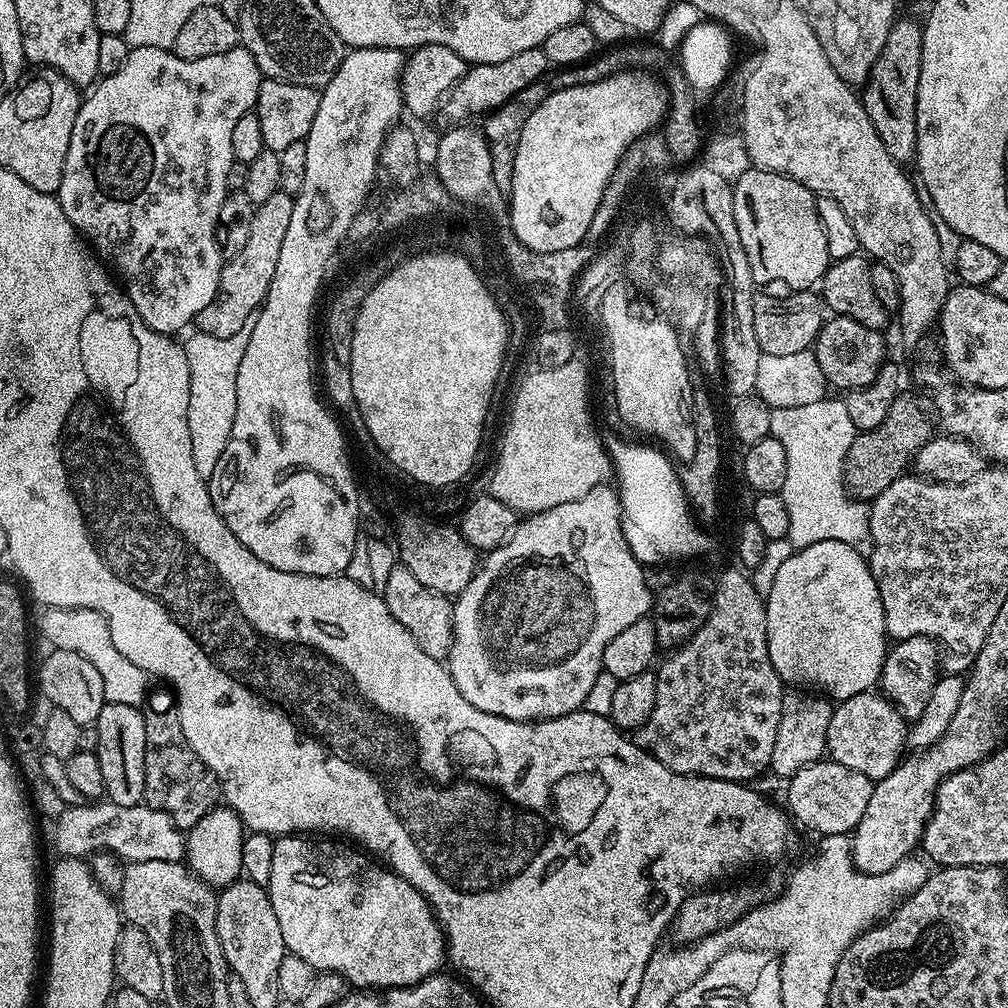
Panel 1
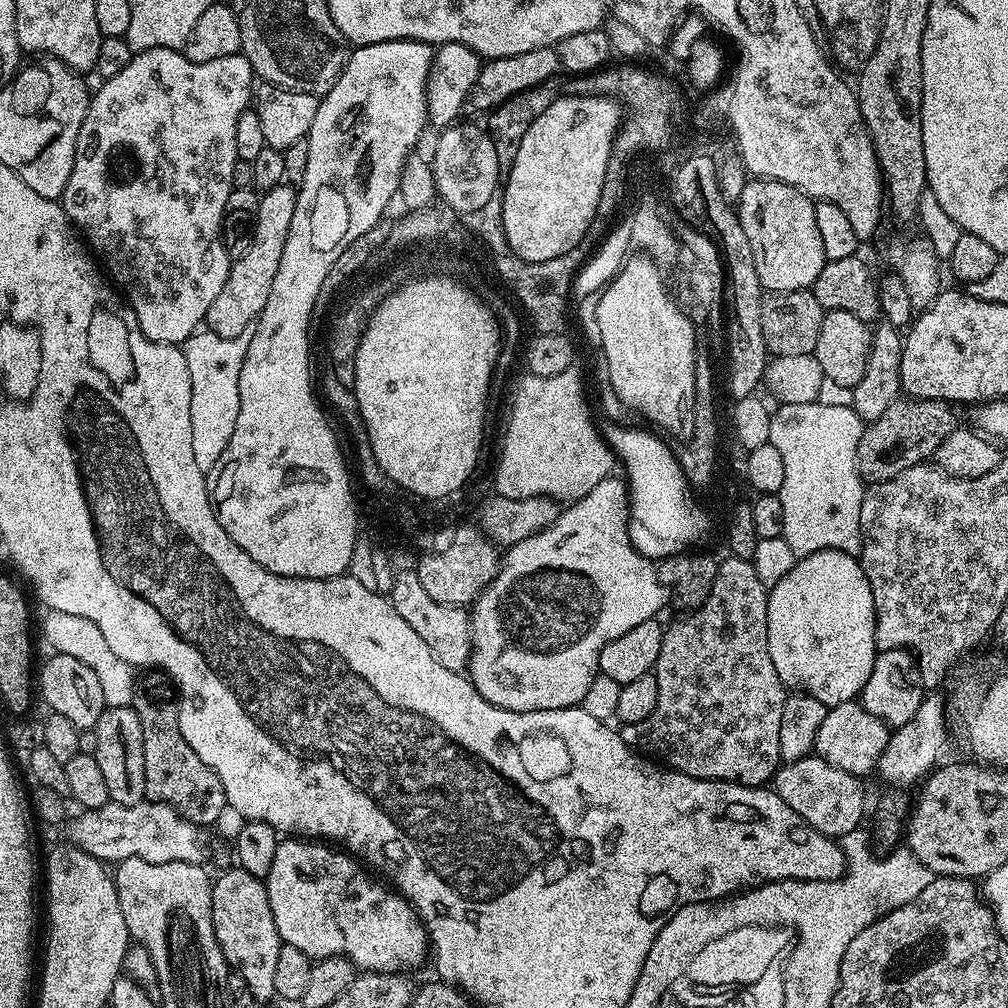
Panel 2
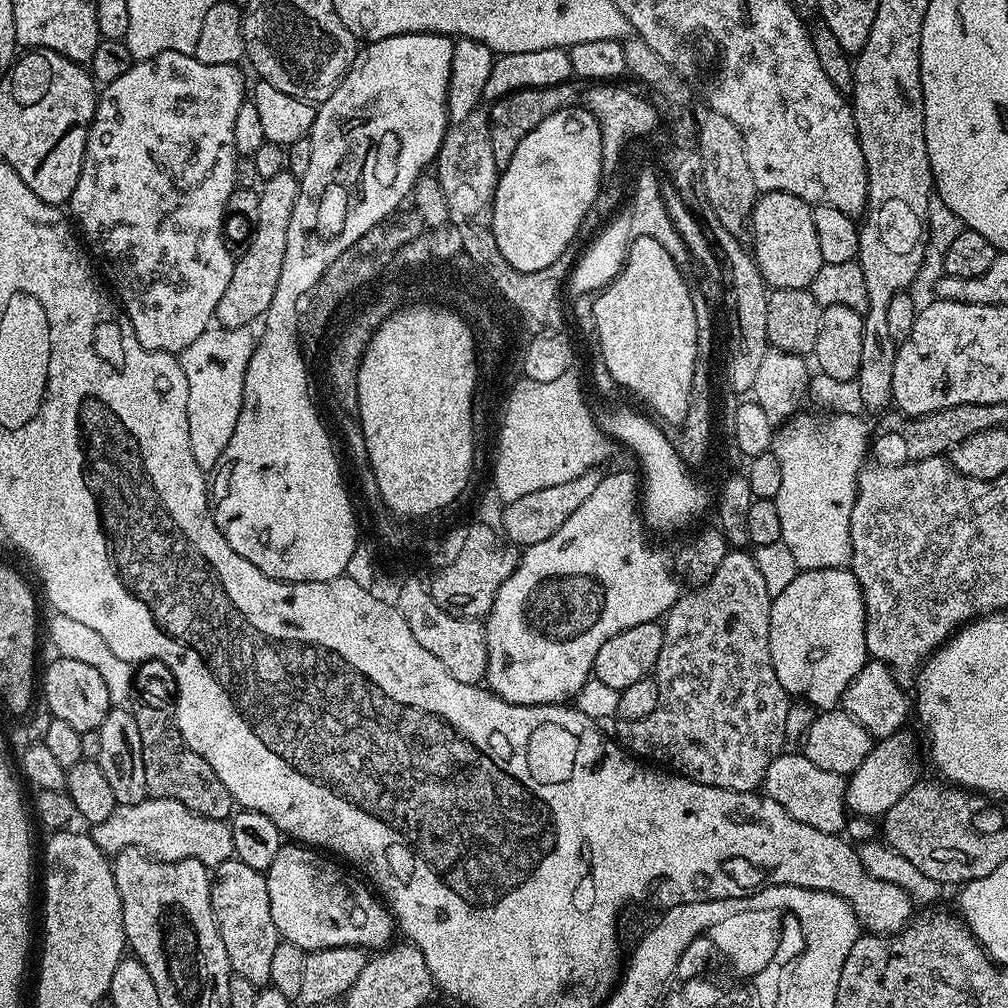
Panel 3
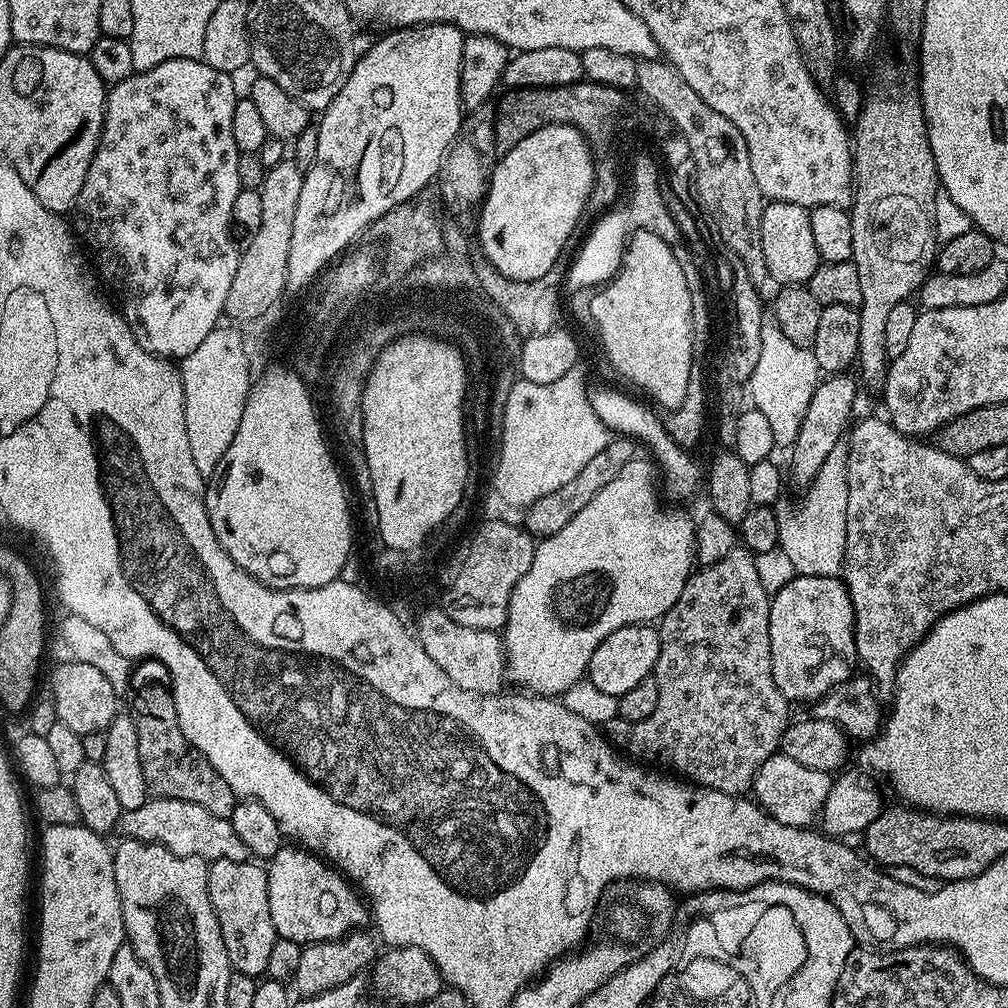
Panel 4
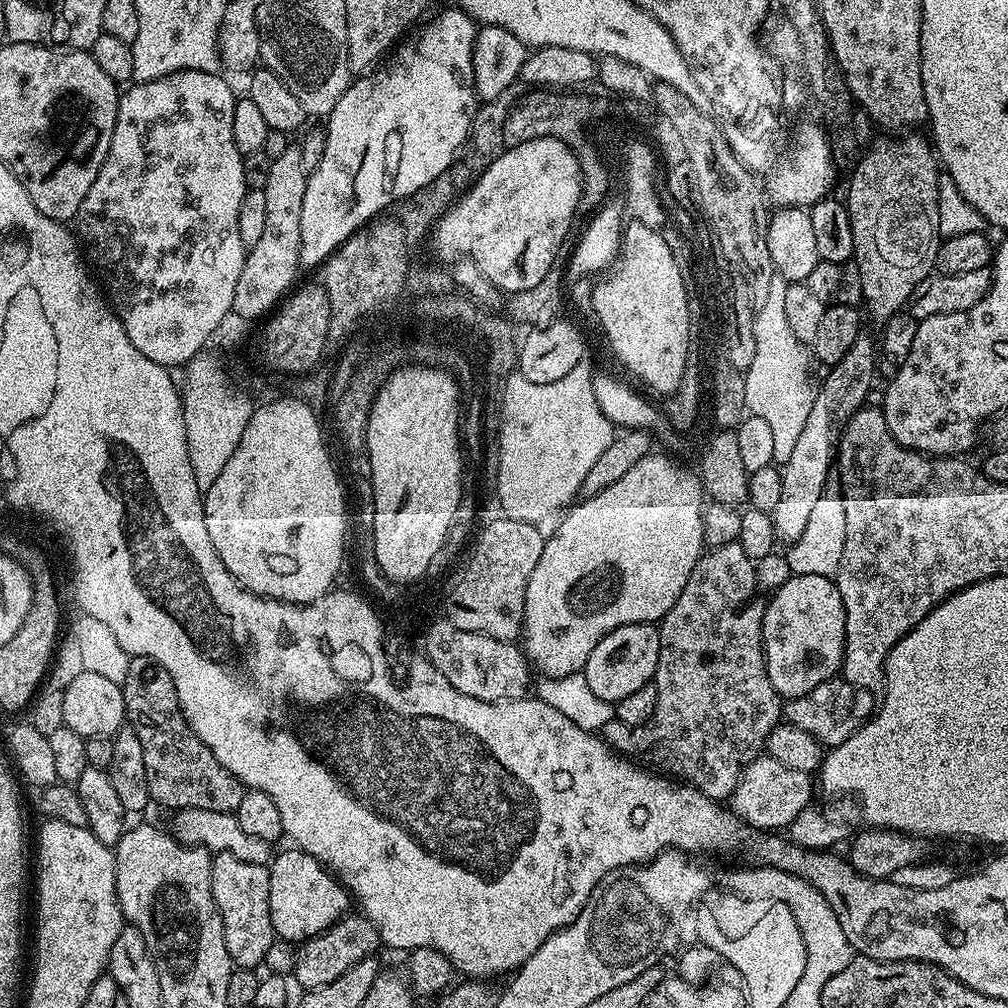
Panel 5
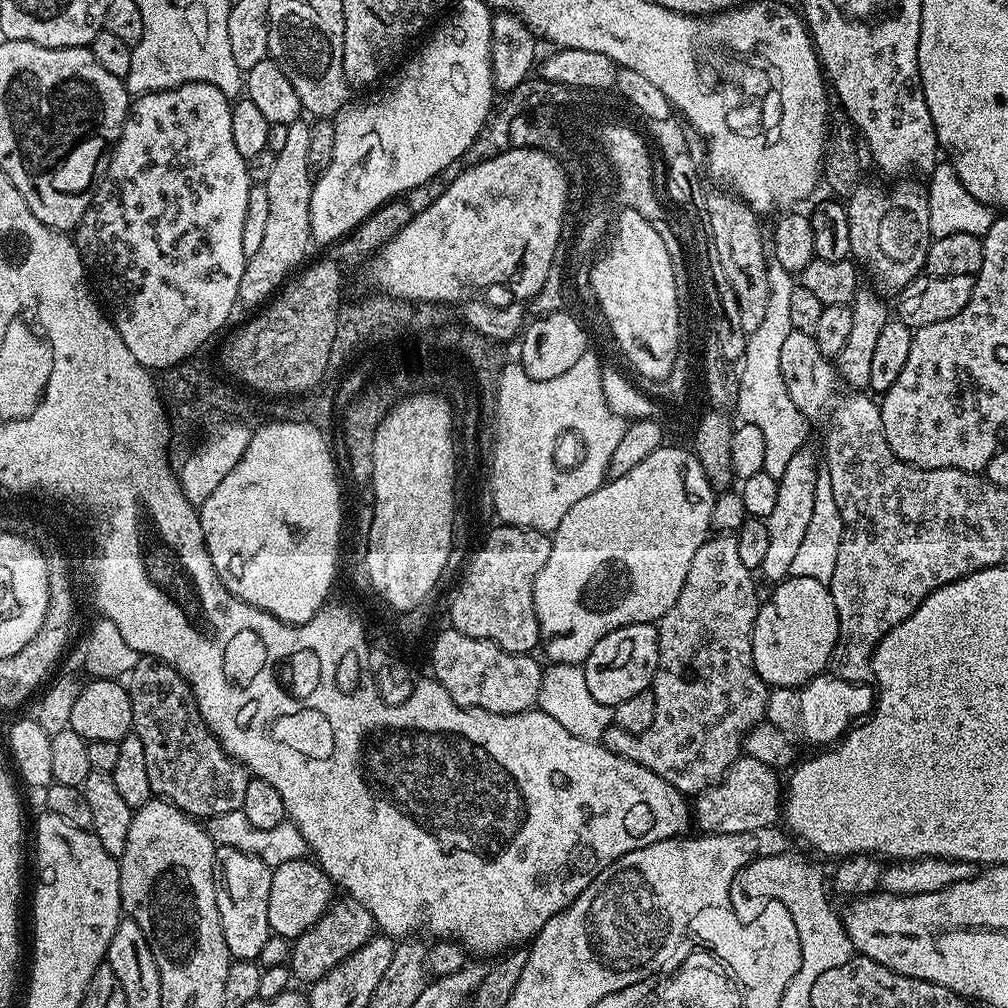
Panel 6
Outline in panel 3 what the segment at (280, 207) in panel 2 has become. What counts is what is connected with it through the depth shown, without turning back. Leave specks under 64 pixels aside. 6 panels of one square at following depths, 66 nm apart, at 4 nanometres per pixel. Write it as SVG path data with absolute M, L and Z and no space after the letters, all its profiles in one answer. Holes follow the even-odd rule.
M287 170L259 185L258 226L248 247L235 257L230 286L226 286L226 294L222 294L216 307L214 320L219 327L244 328L251 320L259 321L268 311L274 290L278 290L278 274L282 274L282 258L286 258L286 230L290 230L290 214L294 214L299 189L299 179Z

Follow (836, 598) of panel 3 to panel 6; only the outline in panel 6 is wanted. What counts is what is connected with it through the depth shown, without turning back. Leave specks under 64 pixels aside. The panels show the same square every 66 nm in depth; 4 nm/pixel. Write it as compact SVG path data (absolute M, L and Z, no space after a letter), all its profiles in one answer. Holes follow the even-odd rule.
M789 575L787 580L779 581L775 585L776 588L772 592L772 597L769 600L765 599L760 605L758 614L756 615L756 621L752 627L752 657L754 658L754 666L756 667L756 673L763 678L765 684L775 688L800 688L804 684L810 683L817 676L821 675L825 671L824 668L828 664L828 659L832 656L832 651L835 650L836 644L838 648L838 641L840 640L840 618L838 610L834 606L834 598L832 597L832 589L825 581L818 578L802 578L801 576Z

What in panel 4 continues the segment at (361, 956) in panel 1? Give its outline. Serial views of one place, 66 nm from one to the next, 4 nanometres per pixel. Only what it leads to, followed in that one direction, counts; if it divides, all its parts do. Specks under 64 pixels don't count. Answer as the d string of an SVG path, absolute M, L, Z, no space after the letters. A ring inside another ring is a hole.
M281 846L267 861L266 871L270 894L270 918L274 918L274 930L279 939L298 942L302 946L317 944L319 940L337 940L347 932L363 929L367 925L364 923L369 923L370 908L362 899L361 893L333 865L321 857L299 846Z

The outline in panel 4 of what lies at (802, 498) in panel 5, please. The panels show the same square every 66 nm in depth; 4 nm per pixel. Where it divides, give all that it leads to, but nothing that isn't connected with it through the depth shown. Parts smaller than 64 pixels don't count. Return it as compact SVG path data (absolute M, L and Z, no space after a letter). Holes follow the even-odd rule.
M838 372L825 375L814 390L797 438L790 447L792 476L801 486L812 483L812 479L819 474L822 465L828 461L828 455L838 447L842 437L849 431L848 419L852 416L852 403L856 400L856 384L858 385L858 380L855 375Z

